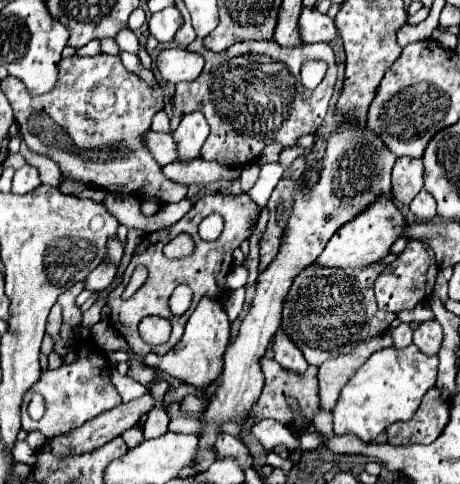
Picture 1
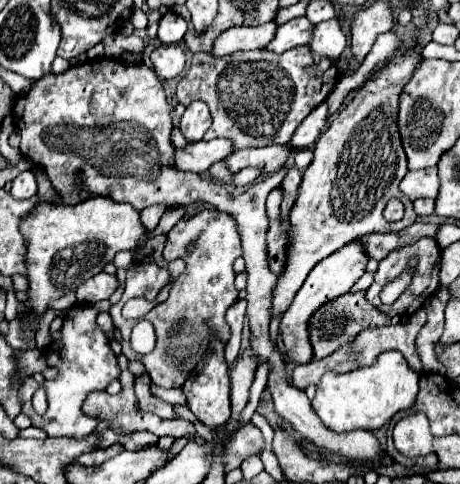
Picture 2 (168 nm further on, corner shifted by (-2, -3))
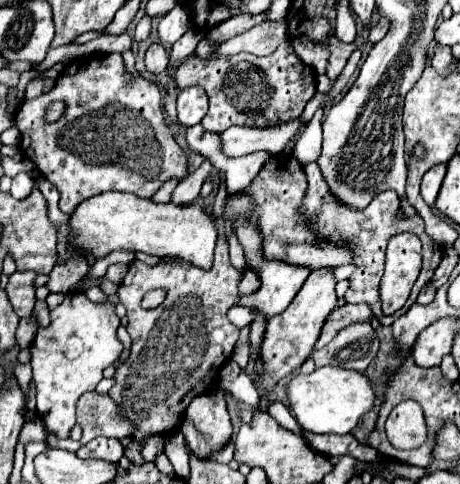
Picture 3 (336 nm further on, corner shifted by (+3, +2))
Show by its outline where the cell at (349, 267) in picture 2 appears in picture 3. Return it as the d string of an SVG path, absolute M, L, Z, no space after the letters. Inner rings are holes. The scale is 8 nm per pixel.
M319 268L317 272L313 272L313 276L309 276L309 280L305 280L305 288L301 288L301 292L297 294L297 300L293 300L293 304L289 304L285 312L273 316L267 322L267 332L265 332L265 340L261 344L261 354L259 354L263 364L263 374L257 380L257 384L263 390L273 388L283 376L287 376L291 370L299 368L305 362L305 358L309 356L309 352L313 350L319 338L325 318L337 306L335 284L337 284L337 278L333 274L333 268Z

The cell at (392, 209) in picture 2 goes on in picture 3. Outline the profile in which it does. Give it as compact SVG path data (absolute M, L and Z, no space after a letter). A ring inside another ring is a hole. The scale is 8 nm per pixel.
M311 162L311 164L305 166L305 176L307 176L309 188L307 188L305 200L303 200L303 204L301 204L301 210L303 210L303 212L307 214L307 218L315 224L315 228L319 230L319 234L321 234L323 238L327 236L329 240L337 240L339 236L343 236L343 238L347 238L347 240L357 240L357 246L355 246L355 256L357 256L357 258L355 258L355 266L357 266L357 270L355 270L353 276L349 278L349 280L351 280L351 288L347 290L345 300L347 300L347 302L353 302L353 304L357 304L357 302L369 304L369 308L371 308L373 314L381 320L381 324L383 324L383 326L389 326L389 324L397 318L397 314L385 316L385 314L381 312L381 298L377 296L377 284L379 284L379 278L381 278L384 273L385 248L387 248L389 238L395 236L395 234L401 234L401 232L411 232L411 234L419 236L419 240L423 242L423 268L421 268L421 274L419 274L419 278L417 278L417 284L413 286L413 292L411 292L409 300L405 302L403 310L407 310L409 304L415 302L419 290L431 280L435 268L439 266L439 262L441 262L441 258L443 258L443 248L441 248L431 236L427 236L425 224L423 224L421 216L407 218L407 216L398 214L400 200L399 196L397 196L397 192L385 190L385 192L377 194L377 196L373 198L373 202L371 202L365 210L359 210L359 212L357 212L357 210L345 208L343 204L339 204L339 202L333 198L333 194L329 192L329 188L327 188L327 184L325 184L321 172L319 172L319 166L317 166L315 162Z

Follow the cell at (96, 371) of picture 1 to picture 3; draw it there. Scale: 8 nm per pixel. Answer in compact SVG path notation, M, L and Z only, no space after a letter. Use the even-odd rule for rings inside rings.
M69 292L65 300L51 310L51 324L37 330L31 344L37 414L53 436L69 438L71 428L75 426L75 402L83 392L95 390L103 378L103 370L119 360L123 346L115 336L117 326L119 318L109 302L93 304L85 294Z

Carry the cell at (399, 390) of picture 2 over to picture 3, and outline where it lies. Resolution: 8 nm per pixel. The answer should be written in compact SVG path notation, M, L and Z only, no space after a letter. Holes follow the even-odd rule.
M333 366L317 368L311 374L297 374L287 386L287 396L297 422L317 434L349 434L377 400L375 386L365 374Z

